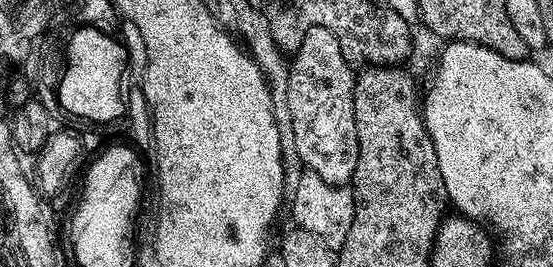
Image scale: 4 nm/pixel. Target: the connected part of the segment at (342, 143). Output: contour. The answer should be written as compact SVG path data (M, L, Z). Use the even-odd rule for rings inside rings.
M311 27L303 35L303 43L292 54L289 67L290 82L287 88L288 106L291 111L291 131L295 137L295 151L302 166L318 178L318 182L334 187L345 187L353 180L353 172L359 163L359 147L355 131L355 107L353 106L354 70L339 47L339 39L323 27Z

